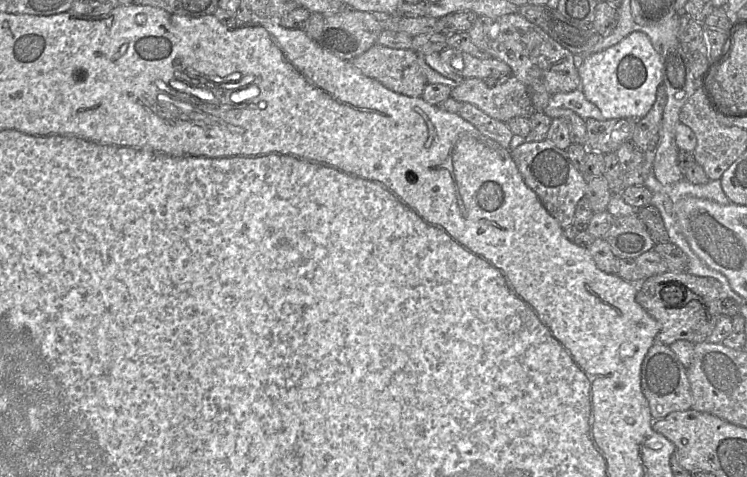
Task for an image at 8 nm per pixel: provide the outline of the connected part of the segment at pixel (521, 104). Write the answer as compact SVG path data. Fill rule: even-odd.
M513 76L494 87L489 87L481 79L465 79L459 86L452 88L451 98L471 103L504 123L515 117L530 118L535 113L530 88Z

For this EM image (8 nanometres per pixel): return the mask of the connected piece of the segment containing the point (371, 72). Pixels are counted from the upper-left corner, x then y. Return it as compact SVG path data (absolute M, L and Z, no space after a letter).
M375 44L351 62L365 76L410 97L421 97L428 83L419 64L419 55L412 49Z

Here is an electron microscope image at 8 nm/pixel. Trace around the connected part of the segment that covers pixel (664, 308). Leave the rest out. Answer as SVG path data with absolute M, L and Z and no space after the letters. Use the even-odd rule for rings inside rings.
M666 271L637 285L636 301L659 324L655 343L670 346L678 340L693 344L707 341L721 316L721 284L713 277Z

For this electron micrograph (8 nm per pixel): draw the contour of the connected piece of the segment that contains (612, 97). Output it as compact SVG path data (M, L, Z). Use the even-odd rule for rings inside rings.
M633 32L612 47L579 58L577 71L586 99L599 108L606 120L644 117L653 106L657 88L663 81L662 57L641 32Z

